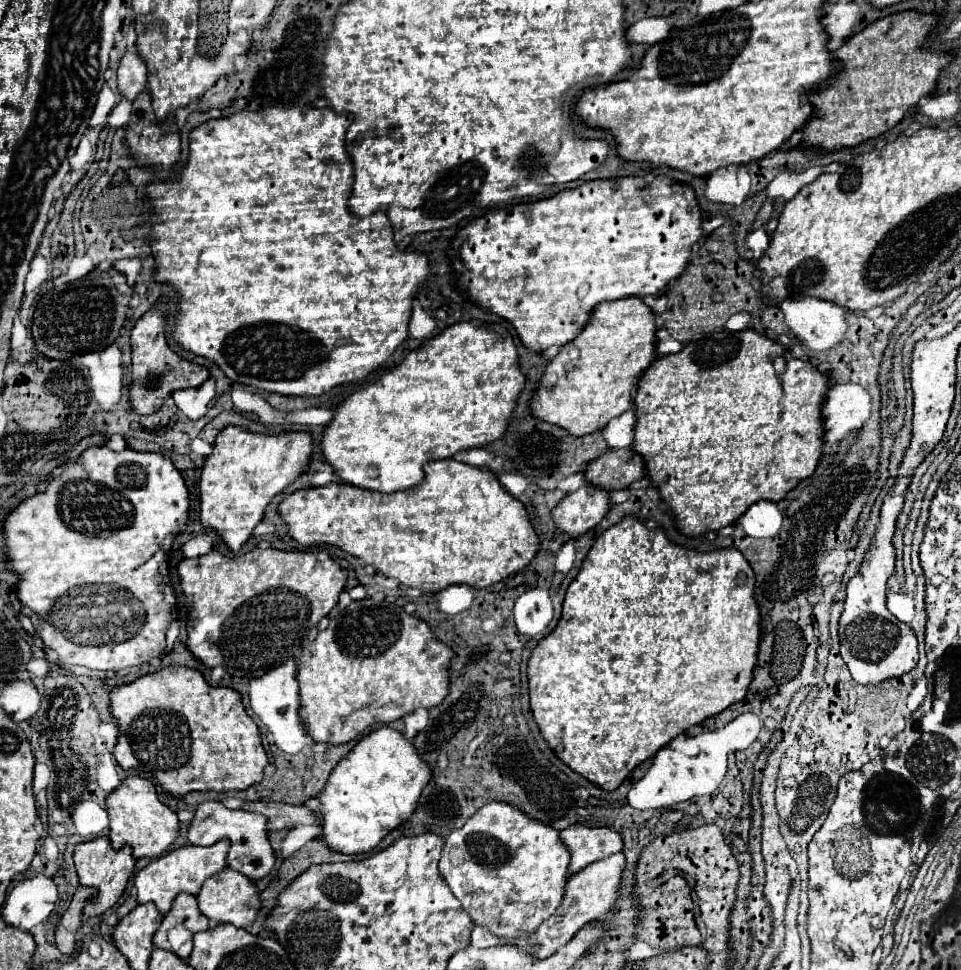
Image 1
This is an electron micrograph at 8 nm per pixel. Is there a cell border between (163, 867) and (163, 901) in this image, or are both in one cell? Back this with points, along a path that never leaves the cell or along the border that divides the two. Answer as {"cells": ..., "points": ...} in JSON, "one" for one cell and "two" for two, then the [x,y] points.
{"cells":"one","points":[[157,885]]}

